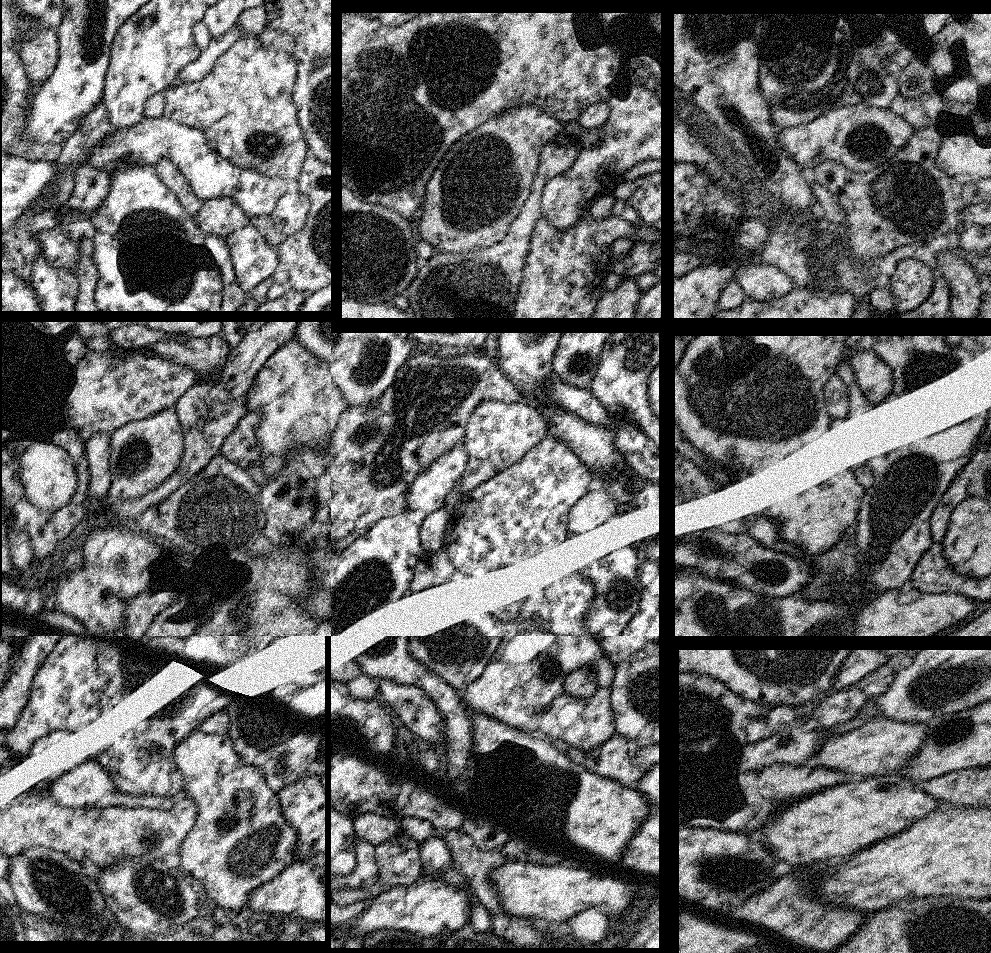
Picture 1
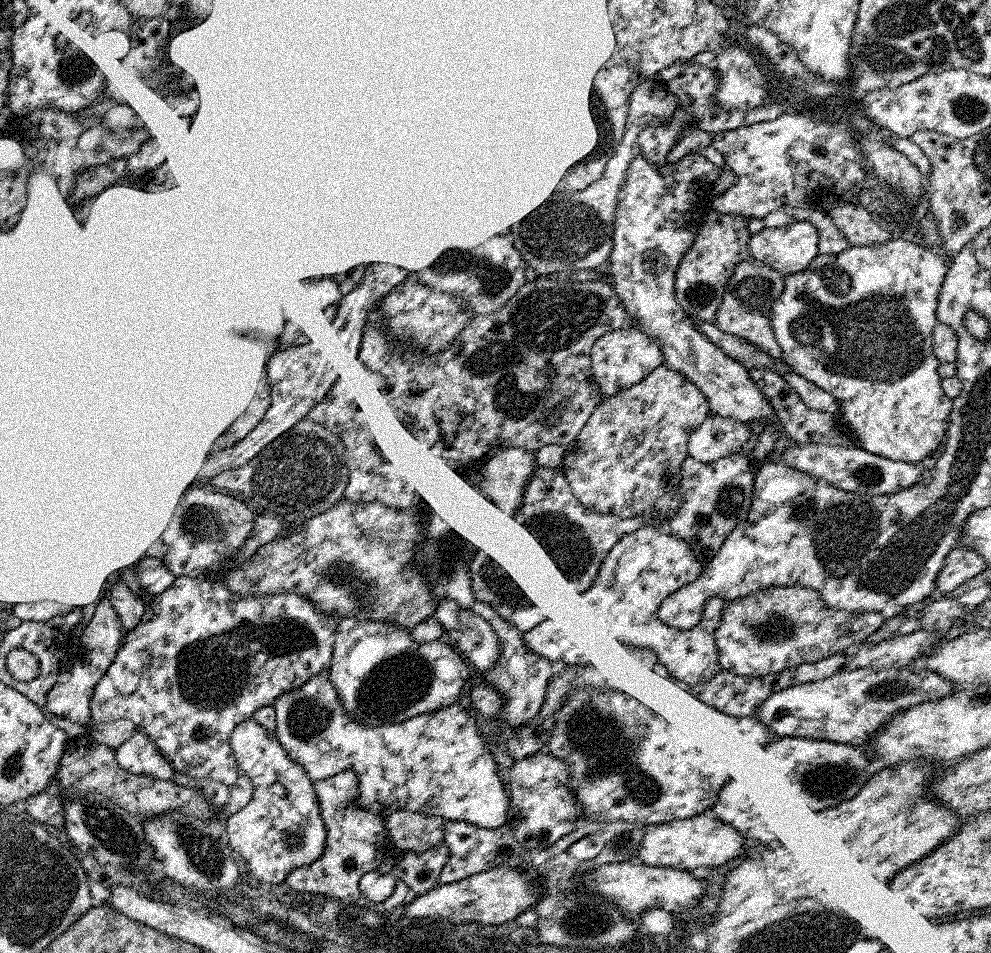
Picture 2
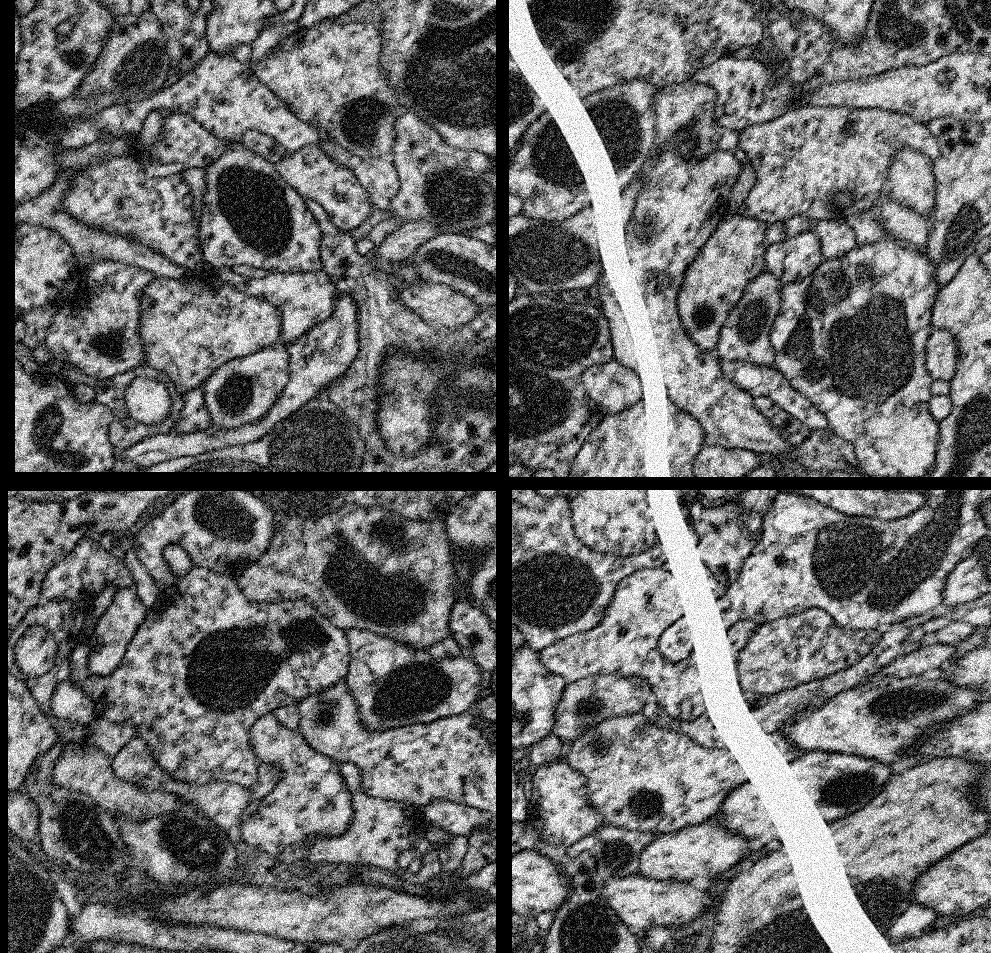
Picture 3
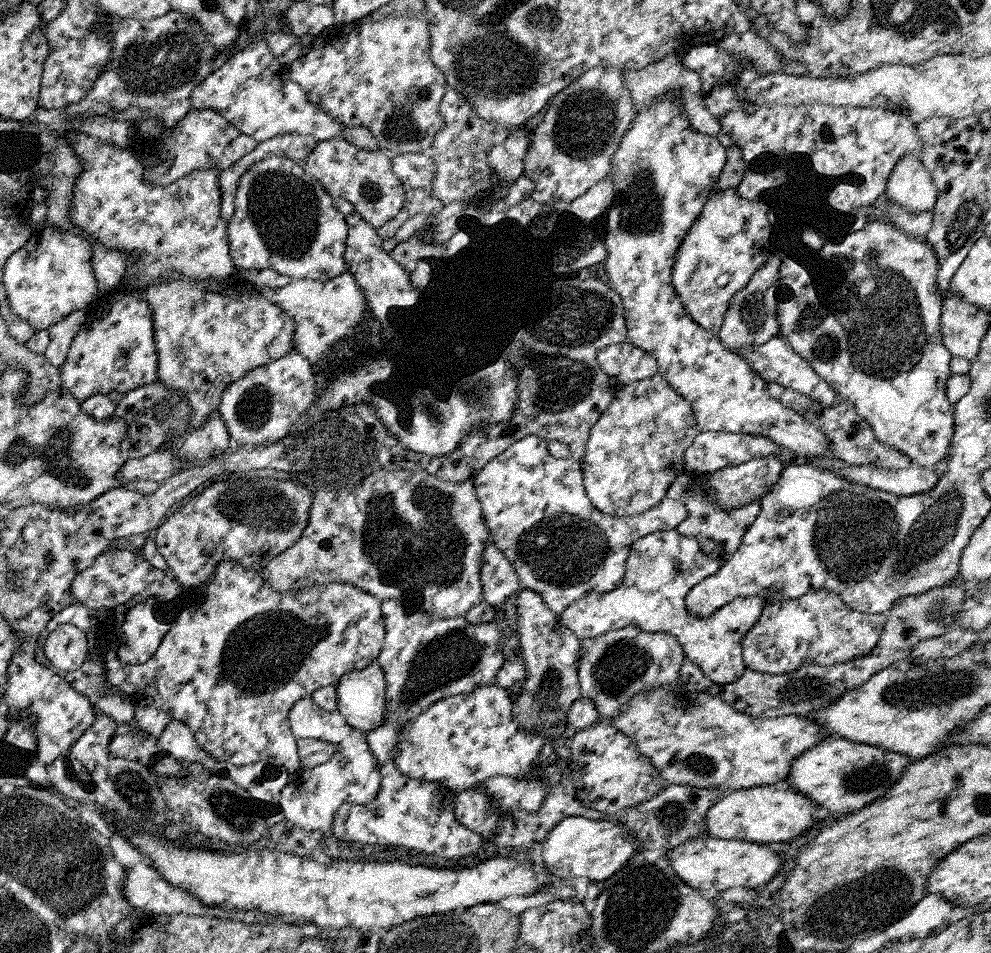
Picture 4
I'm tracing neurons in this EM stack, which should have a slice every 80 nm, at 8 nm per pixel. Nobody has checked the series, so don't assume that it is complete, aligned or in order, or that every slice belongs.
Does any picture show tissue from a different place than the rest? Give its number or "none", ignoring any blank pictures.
none

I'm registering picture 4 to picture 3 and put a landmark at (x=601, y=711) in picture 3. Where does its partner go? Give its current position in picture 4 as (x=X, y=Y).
(x=631, y=670)

